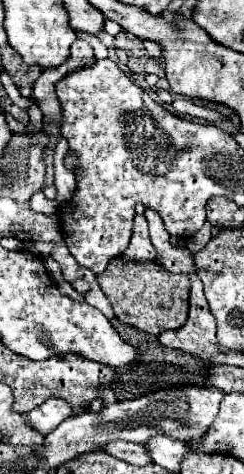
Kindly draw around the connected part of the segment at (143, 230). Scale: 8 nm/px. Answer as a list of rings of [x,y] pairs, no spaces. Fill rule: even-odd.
[[[143,214],[135,216],[135,228],[129,248],[121,254],[125,260],[155,260],[155,248],[149,240],[149,230]]]

